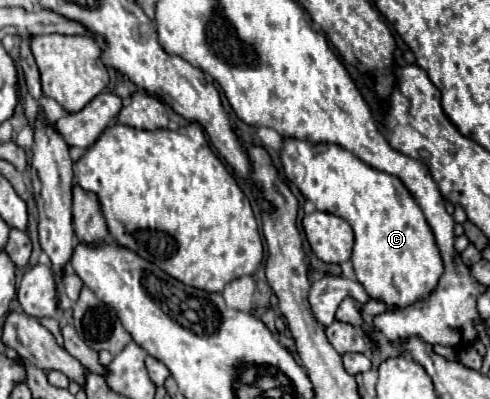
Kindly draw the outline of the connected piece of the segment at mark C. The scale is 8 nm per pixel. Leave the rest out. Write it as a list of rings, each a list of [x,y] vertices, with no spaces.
[[[283,138],[279,162],[285,178],[295,184],[317,210],[349,222],[355,232],[351,262],[357,280],[371,298],[405,308],[435,288],[443,272],[443,262],[433,232],[419,204],[397,176],[375,170],[337,144],[313,144],[297,138]]]

